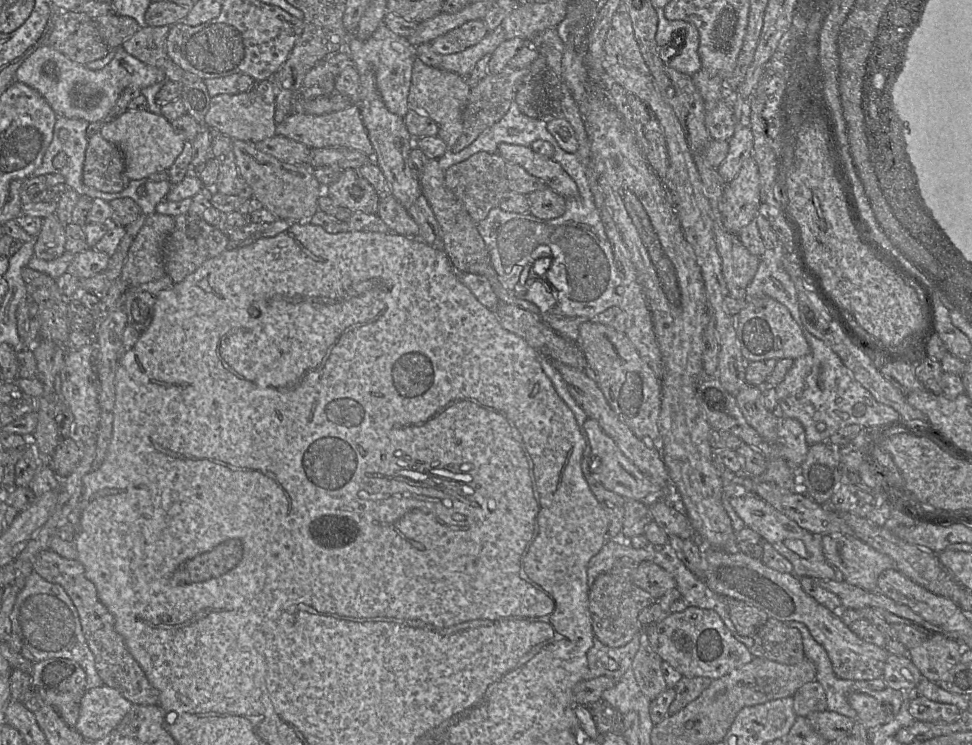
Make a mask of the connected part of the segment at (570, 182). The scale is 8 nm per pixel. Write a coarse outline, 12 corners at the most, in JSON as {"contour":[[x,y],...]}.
{"contour":[[499,144],[506,163],[523,167],[559,195],[578,195],[575,181],[553,158],[531,147]]}

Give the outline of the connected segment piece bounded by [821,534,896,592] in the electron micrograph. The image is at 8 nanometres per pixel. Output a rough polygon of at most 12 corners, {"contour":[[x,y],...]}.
{"contour":[[823,535],[826,560],[841,579],[877,591],[889,556],[855,536]]}

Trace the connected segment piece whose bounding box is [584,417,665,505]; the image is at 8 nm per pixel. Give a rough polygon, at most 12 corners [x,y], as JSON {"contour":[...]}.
{"contour":[[596,420],[584,428],[590,472],[626,500],[663,500],[653,483],[622,453]]}

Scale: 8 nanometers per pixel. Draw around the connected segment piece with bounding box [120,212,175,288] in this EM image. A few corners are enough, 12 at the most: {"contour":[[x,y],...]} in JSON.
{"contour":[[153,213],[133,240],[120,278],[158,280],[175,217]]}

